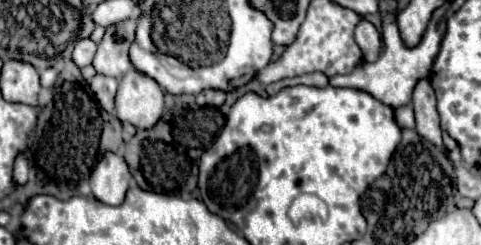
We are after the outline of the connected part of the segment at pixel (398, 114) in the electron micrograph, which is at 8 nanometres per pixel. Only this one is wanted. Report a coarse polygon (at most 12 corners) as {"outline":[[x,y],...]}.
{"outline":[[412,105],[396,107],[400,129],[414,129]]}

